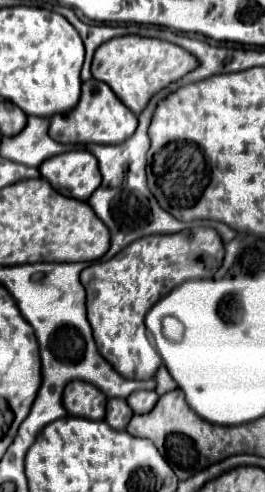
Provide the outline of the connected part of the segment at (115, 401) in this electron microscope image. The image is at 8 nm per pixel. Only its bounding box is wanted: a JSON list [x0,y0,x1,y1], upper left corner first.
[106,398,134,430]

